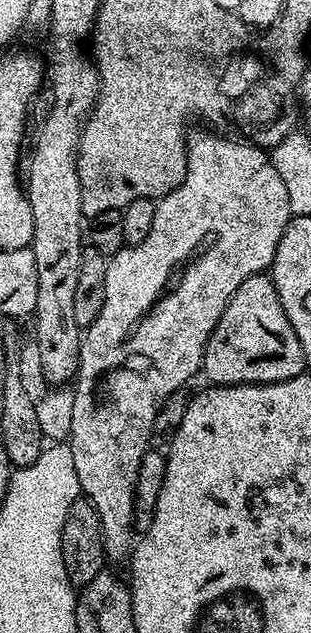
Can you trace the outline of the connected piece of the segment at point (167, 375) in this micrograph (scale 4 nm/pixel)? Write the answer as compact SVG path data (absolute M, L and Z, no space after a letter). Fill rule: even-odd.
M216 131L207 132L196 134L193 132L187 138L186 175L177 189L170 191L165 197L156 201L154 223L150 226L150 235L146 235L146 239L142 239L142 243L120 247L116 254L111 254L108 257L106 299L102 303L102 311L98 311L98 319L94 319L94 323L83 330L80 338L80 365L76 368L74 378L73 414L67 440L74 451L74 467L78 471L80 492L94 507L94 511L98 511L98 519L104 536L104 555L109 562L120 561L123 557L125 560L134 548L132 521L134 525L137 520L136 484L138 483L138 471L144 454L149 452L148 440L153 440L156 416L160 414L162 403L166 403L166 399L170 395L174 395L174 391L185 388L189 384L187 381L195 373L201 372L206 343L210 339L214 327L218 327L218 319L222 319L222 311L226 311L226 303L232 298L234 291L238 291L238 287L242 287L242 283L246 283L246 279L250 279L250 275L258 275L271 270L272 260L278 251L278 243L282 239L282 231L286 231L289 221L294 216L290 207L289 192L286 191L286 186L282 183L277 168L274 167L274 163L271 162L270 156L265 150L244 139L231 141L233 139L231 136L221 135Z

